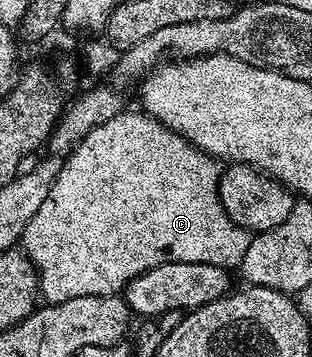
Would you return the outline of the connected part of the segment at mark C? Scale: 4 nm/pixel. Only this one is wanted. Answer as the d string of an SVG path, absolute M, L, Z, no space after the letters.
M123 110L116 118L96 126L87 136L83 136L70 155L62 162L62 168L54 179L54 185L48 190L48 198L40 205L40 210L32 214L32 222L24 230L20 241L21 251L25 252L34 263L34 271L38 274L38 291L41 299L47 304L59 304L68 302L68 298L84 298L85 296L113 296L125 289L126 283L148 270L152 266L160 266L164 262L208 262L221 268L229 265L229 260L238 262L242 255L248 250L251 233L242 228L224 210L218 193L218 178L220 175L220 164L215 157L209 156L207 152L201 152L195 144L191 144L186 137L173 132L168 126L161 124L155 116L145 111L129 112Z

